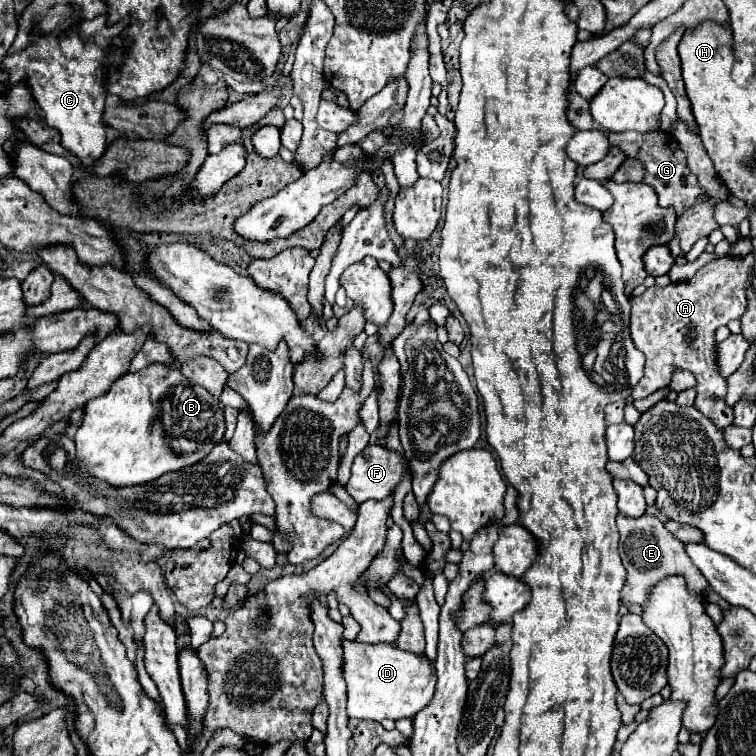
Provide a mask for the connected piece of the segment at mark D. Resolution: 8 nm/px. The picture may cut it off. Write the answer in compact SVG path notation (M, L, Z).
M343 641L343 679L347 683L347 715L349 719L369 719L369 721L383 721L383 719L403 719L413 717L431 701L435 693L435 667L427 663L427 657L419 657L415 653L401 651L391 645L367 645L359 641Z

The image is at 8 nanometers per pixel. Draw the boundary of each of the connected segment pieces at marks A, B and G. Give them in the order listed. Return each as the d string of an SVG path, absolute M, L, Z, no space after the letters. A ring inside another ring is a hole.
M753 255L719 257L701 267L691 279L667 287L649 287L641 297L631 297L631 339L645 355L643 379L635 385L631 397L643 399L661 387L667 387L675 369L687 369L695 375L695 409L709 417L719 429L731 425L733 409L725 405L727 383L715 367L715 331L733 319L741 319L747 309L749 273Z
M151 363L137 373L119 377L105 395L91 399L85 405L85 417L77 429L75 445L77 457L89 473L113 487L127 487L149 483L163 473L179 471L197 463L211 451L211 447L215 447L215 443L223 439L223 433L223 407L205 387L187 381L179 369L169 369L163 363Z
M607 131L607 139L609 139L609 145L617 147L627 159L639 159L643 163L645 175L643 175L641 183L651 185L655 189L659 207L671 207L671 209L675 209L675 215L681 217L689 207L695 205L695 201L703 193L703 189L697 183L697 177L687 167L685 153L681 151L681 147L677 145L677 141L671 133L665 133L665 131L655 131L655 133Z

